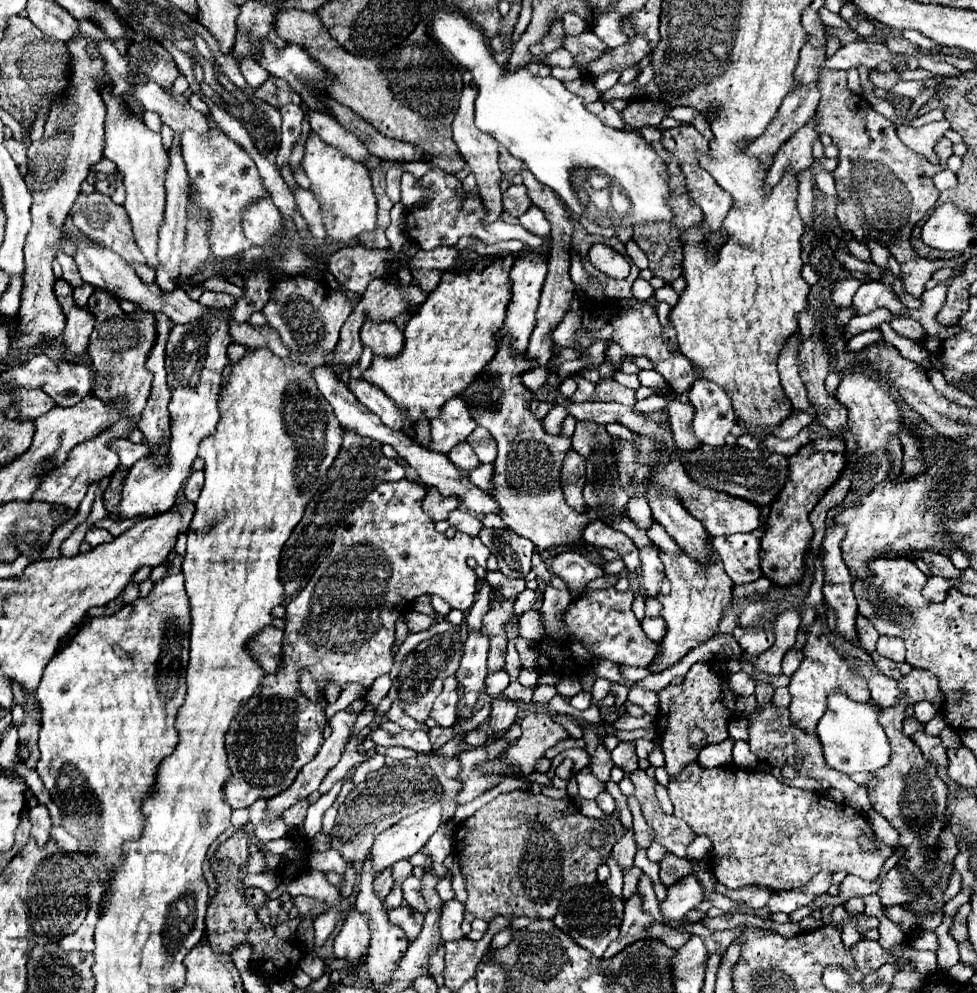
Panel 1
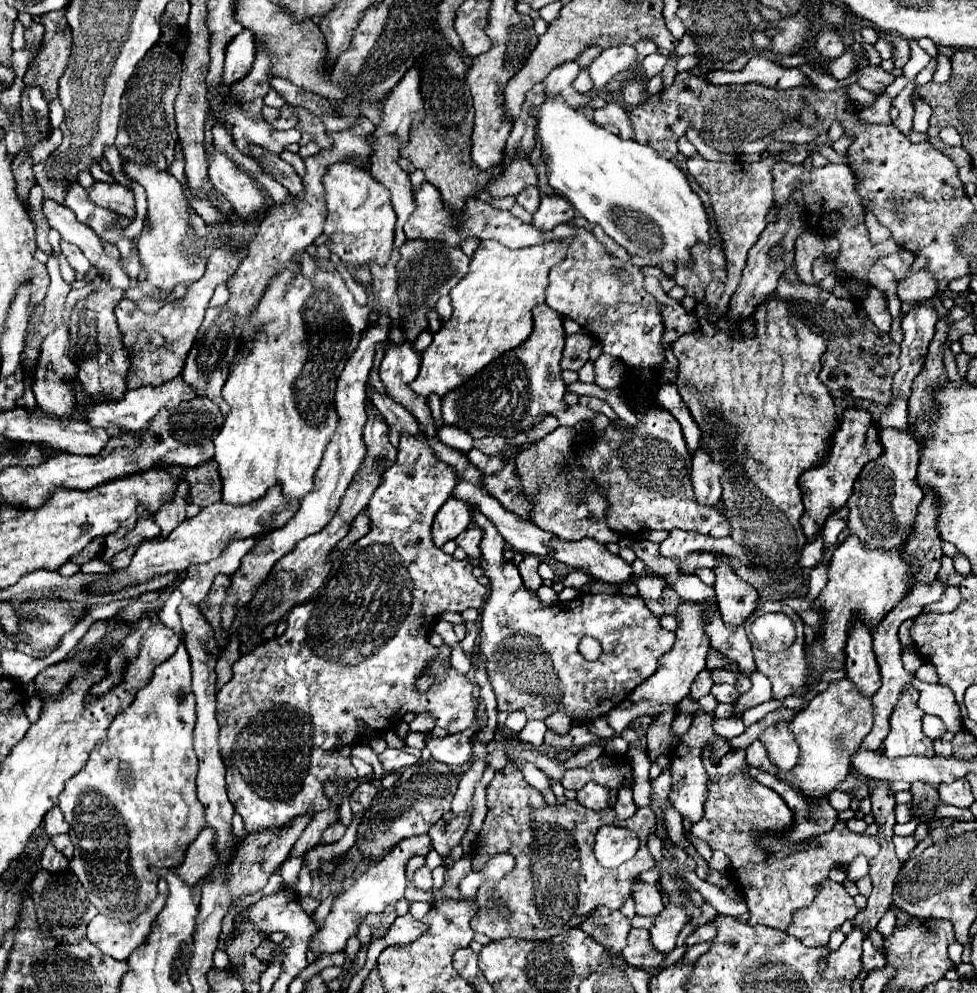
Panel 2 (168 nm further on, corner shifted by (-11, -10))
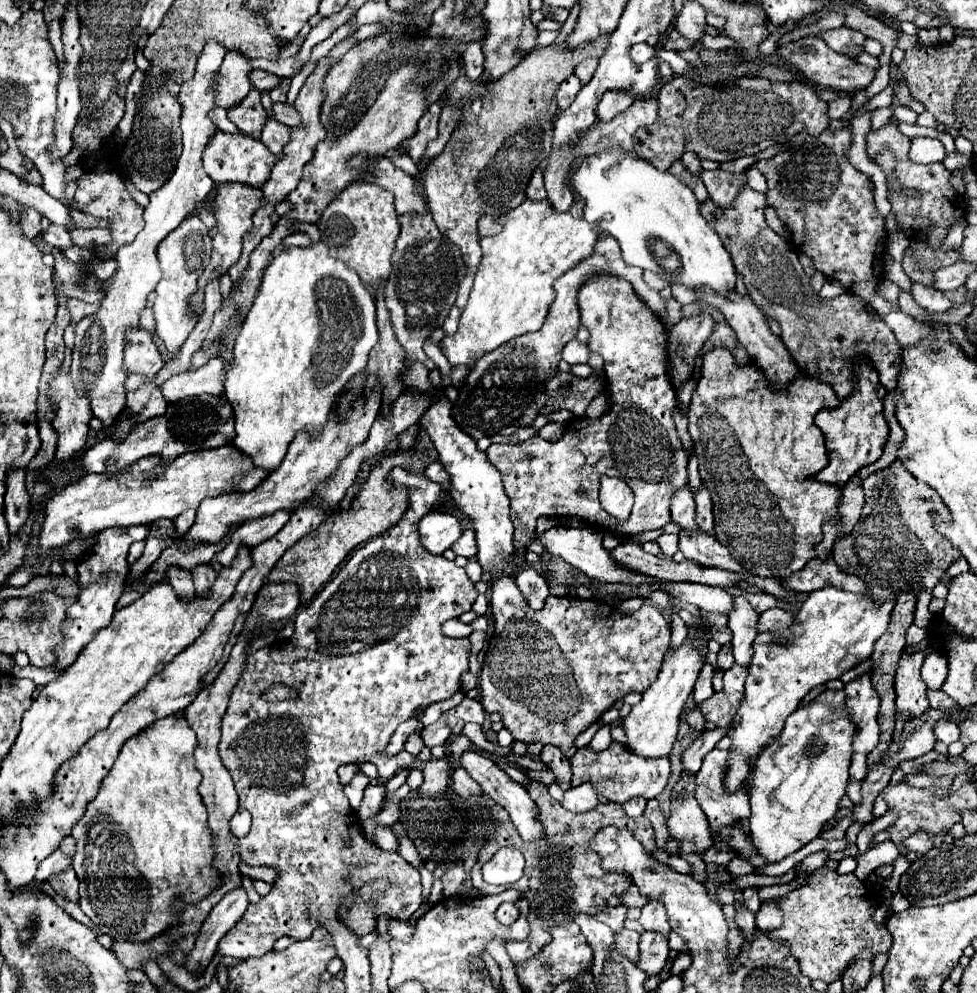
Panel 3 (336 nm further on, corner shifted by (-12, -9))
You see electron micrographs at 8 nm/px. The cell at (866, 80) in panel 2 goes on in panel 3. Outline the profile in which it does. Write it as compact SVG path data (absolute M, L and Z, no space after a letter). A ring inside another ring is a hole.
M804 37L804 39L798 39L794 43L784 45L780 49L780 57L786 63L790 63L800 75L804 75L808 83L814 83L814 85L820 85L820 87L828 87L828 89L834 89L834 91L866 89L872 83L874 75L876 75L876 69L872 69L868 65L862 65L862 63L856 63L856 61L848 59L846 55L840 55L840 53L832 51L818 37Z

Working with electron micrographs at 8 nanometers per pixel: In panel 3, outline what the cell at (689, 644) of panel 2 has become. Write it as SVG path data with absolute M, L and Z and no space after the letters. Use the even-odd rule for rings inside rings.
M682 643L678 647L670 647L662 657L662 667L656 681L642 693L642 701L632 707L630 715L624 719L622 727L626 731L626 747L644 757L668 757L678 733L678 723L684 713L686 699L694 689L694 681L704 665L702 651L694 645Z

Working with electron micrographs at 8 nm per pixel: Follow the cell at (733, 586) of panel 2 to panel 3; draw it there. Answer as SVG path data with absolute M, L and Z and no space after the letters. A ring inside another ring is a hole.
M734 595L732 601L734 601L734 607L728 613L728 619L734 635L732 639L734 661L748 667L748 657L752 657L752 641L756 639L758 613L754 611L754 607L748 603L744 595Z

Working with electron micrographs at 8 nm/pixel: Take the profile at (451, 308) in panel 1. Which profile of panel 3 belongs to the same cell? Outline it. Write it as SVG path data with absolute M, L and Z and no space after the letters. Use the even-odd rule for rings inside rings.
M578 199L568 213L556 213L548 201L524 201L510 213L500 217L504 229L494 237L480 239L480 247L484 251L480 267L474 275L474 289L468 297L466 307L462 309L458 331L452 337L444 337L440 341L442 353L448 357L450 365L470 365L472 361L482 359L486 353L504 345L506 341L524 335L528 331L540 329L544 323L548 305L554 301L554 281L562 277L566 271L574 269L584 257L592 255L594 243L602 235L598 225L584 221L582 217L582 201Z

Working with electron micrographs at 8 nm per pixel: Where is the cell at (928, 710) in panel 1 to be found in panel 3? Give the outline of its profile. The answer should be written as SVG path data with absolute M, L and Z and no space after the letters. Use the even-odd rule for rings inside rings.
M938 719L938 721L934 723L934 735L936 735L938 741L950 745L950 743L958 741L960 729L958 729L958 725L956 725L954 721L950 721L950 719Z

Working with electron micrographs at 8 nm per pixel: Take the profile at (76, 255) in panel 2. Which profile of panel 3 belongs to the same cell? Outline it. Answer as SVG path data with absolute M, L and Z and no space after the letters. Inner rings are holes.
M50 225L50 229L42 237L44 237L46 243L50 243L50 245L62 249L62 251L66 251L66 249L70 249L74 245L72 239L70 239L70 233L66 229L60 229L58 225Z

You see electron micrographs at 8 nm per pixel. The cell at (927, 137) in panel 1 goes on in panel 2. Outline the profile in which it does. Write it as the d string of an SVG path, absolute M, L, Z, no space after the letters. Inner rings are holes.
M943 128L939 138L947 144L947 146L961 146L961 136L955 128Z

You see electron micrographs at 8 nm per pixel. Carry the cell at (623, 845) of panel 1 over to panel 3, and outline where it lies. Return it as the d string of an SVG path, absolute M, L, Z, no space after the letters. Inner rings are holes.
M648 901L644 907L642 907L642 915L640 915L640 925L646 929L646 931L660 931L668 937L670 933L670 925L668 925L668 917L666 917L666 909L660 901Z

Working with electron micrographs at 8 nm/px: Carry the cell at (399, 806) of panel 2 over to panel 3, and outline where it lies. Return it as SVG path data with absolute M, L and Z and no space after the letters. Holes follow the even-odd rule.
M430 759L424 767L424 783L420 785L420 791L428 797L444 795L450 785L450 765L444 759Z

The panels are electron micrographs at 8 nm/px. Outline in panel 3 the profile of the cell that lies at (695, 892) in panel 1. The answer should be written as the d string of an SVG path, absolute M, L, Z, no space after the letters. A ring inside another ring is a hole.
M644 931L640 937L640 969L644 969L650 977L658 975L668 963L668 937L656 931Z

